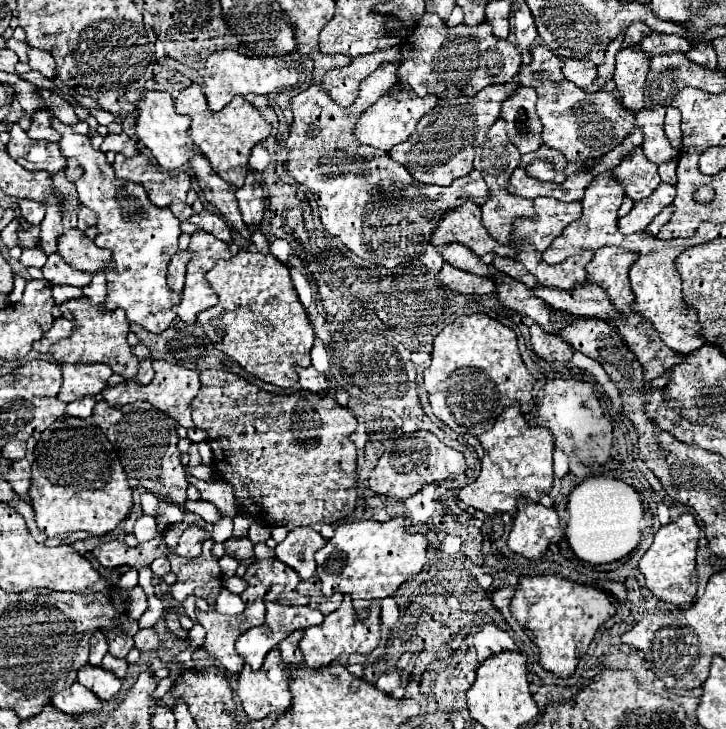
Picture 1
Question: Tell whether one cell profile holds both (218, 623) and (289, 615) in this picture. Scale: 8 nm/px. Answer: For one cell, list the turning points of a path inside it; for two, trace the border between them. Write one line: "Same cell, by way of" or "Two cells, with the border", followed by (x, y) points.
Two cells, with the border (244, 665), (244, 660), (237, 654), (235, 642), (249, 628), (263, 625), (266, 614), (264, 601)

